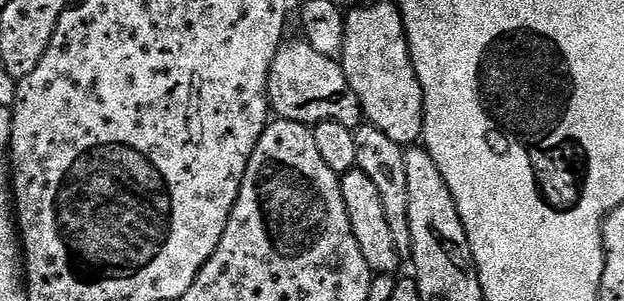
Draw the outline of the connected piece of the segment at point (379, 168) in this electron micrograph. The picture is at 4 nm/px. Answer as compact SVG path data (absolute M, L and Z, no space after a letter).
M362 126L355 131L356 158L358 159L357 171L368 174L380 190L380 202L384 202L384 218L388 218L388 226L392 230L394 245L398 251L399 261L406 262L413 257L414 247L412 246L412 230L410 229L410 215L408 206L408 170L404 166L406 153L403 145L392 142L384 130L373 126Z

